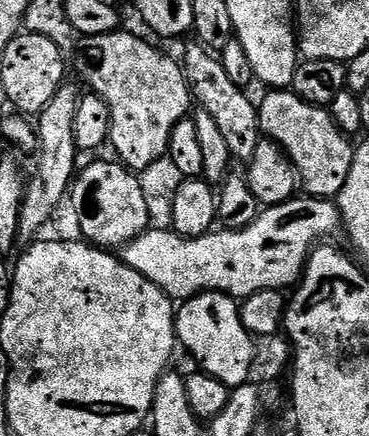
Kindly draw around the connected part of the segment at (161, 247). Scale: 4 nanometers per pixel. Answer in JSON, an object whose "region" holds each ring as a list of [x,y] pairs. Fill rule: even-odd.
{"region":[[[295,195],[280,205],[264,208],[259,218],[244,229],[220,228],[200,237],[183,237],[167,227],[148,228],[147,232],[123,246],[121,259],[133,267],[133,271],[145,275],[149,283],[161,287],[163,294],[179,303],[188,301],[190,297],[198,297],[201,293],[224,293],[226,297],[242,299],[266,289],[286,290],[286,285],[294,286],[302,278],[311,250],[320,244],[321,239],[334,238],[331,236],[341,229],[339,206],[334,200],[302,196]]]}

